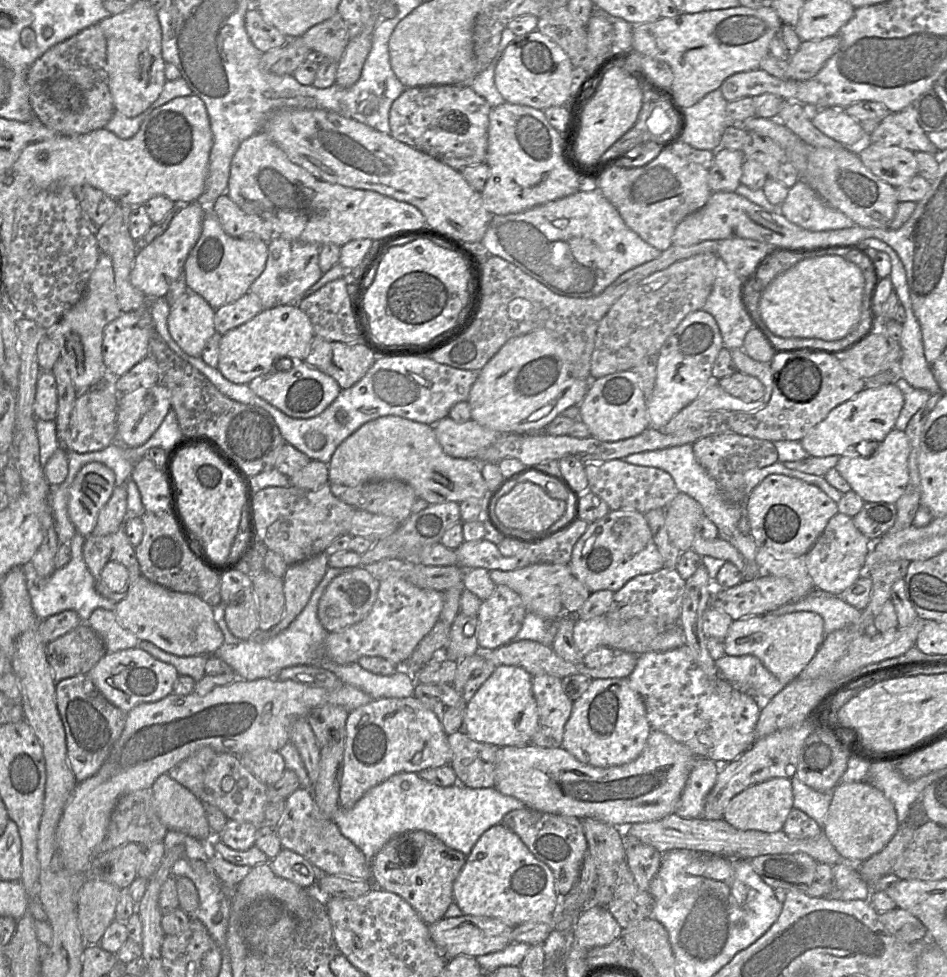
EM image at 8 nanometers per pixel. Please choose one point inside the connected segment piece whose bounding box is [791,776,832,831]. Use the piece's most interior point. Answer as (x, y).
(815, 804)

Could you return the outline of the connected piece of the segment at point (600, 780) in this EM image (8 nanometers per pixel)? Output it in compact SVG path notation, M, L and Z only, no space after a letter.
M652 730L644 750L635 760L606 768L582 763L562 747L543 748L533 744L505 746L497 751L494 788L536 811L580 820L590 818L624 829L634 823L651 822L674 814L695 759L689 747L657 730Z

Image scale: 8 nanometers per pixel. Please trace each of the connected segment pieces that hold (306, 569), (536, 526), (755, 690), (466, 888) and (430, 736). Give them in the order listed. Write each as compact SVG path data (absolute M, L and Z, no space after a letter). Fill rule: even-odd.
M326 552L289 565L283 577L285 597L284 616L281 621L266 632L256 632L251 638L257 642L267 641L285 630L302 612L313 591L323 579L328 565Z
M526 478L496 501L494 516L496 522L505 531L515 534L521 534L524 531L539 532L556 523L562 517L565 508L566 500L551 497L541 485Z
M724 654L715 664L719 674L741 692L750 694L760 709L784 688L755 656Z
M501 823L485 831L473 846L453 883L453 898L464 915L495 918L509 927L525 922L543 922L551 924L553 929L561 899L555 890L551 869L530 852L517 834Z
M416 697L379 698L349 712L343 757L339 806L352 808L372 787L400 772L419 773L428 768L450 765L453 757L443 726L436 714Z

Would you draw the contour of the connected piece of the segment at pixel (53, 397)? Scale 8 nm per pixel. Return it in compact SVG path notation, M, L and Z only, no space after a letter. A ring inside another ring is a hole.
M41 371L34 400L34 416L41 420L55 420L58 410L57 384L52 371Z

